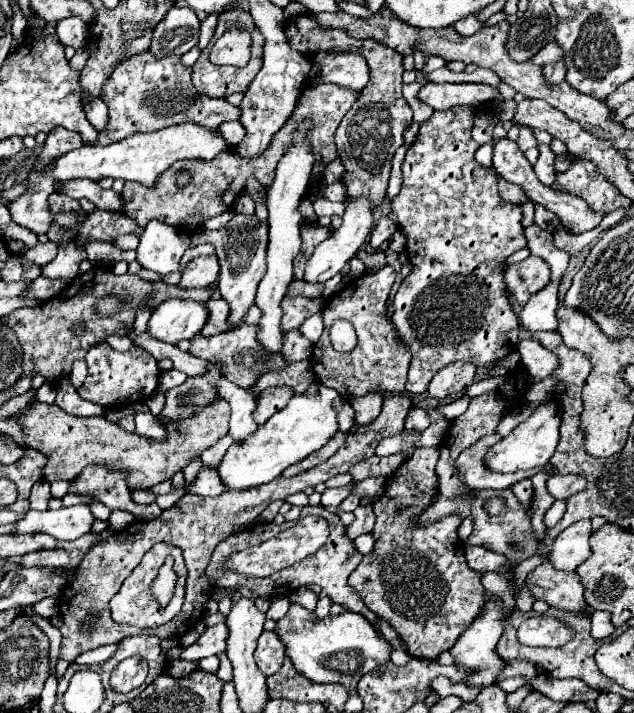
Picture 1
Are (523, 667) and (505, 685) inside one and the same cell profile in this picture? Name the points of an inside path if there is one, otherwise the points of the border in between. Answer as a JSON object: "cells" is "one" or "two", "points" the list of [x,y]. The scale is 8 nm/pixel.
{"cells":"two","points":[[498,680],[503,681],[508,678],[513,678],[517,676],[524,676],[530,680]]}

